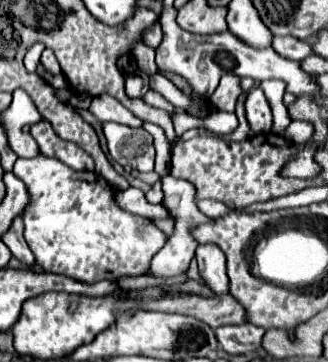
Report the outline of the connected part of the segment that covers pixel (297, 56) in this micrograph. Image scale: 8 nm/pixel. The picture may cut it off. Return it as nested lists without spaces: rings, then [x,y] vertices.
[[[272,37],[272,49],[292,61],[302,61],[312,53],[308,41],[300,41],[296,37]]]

